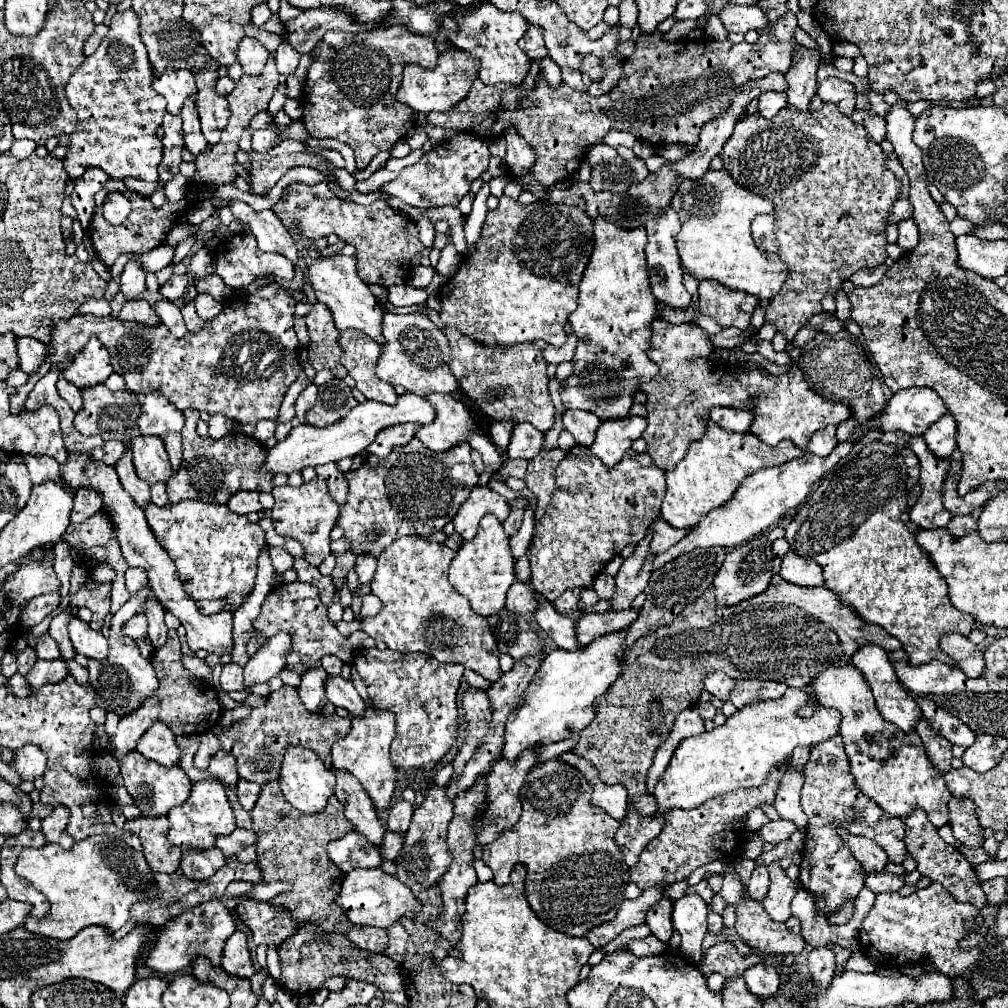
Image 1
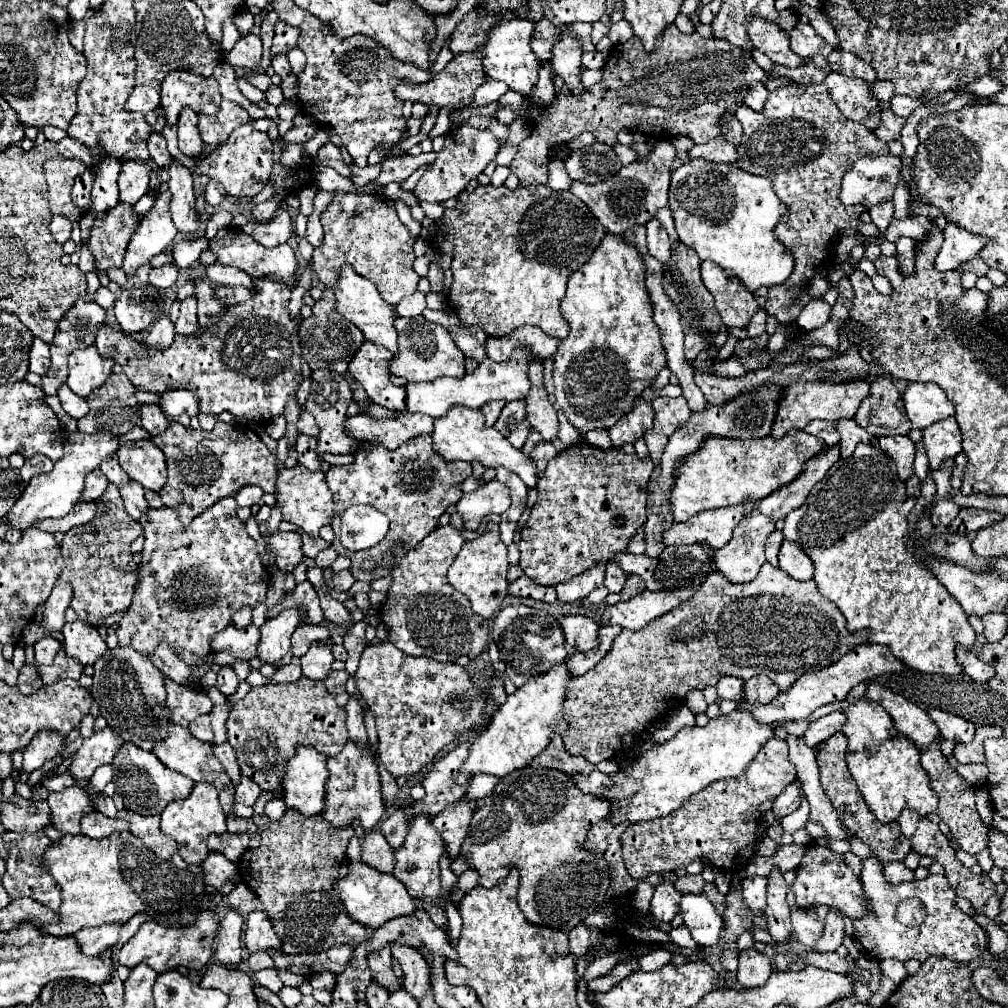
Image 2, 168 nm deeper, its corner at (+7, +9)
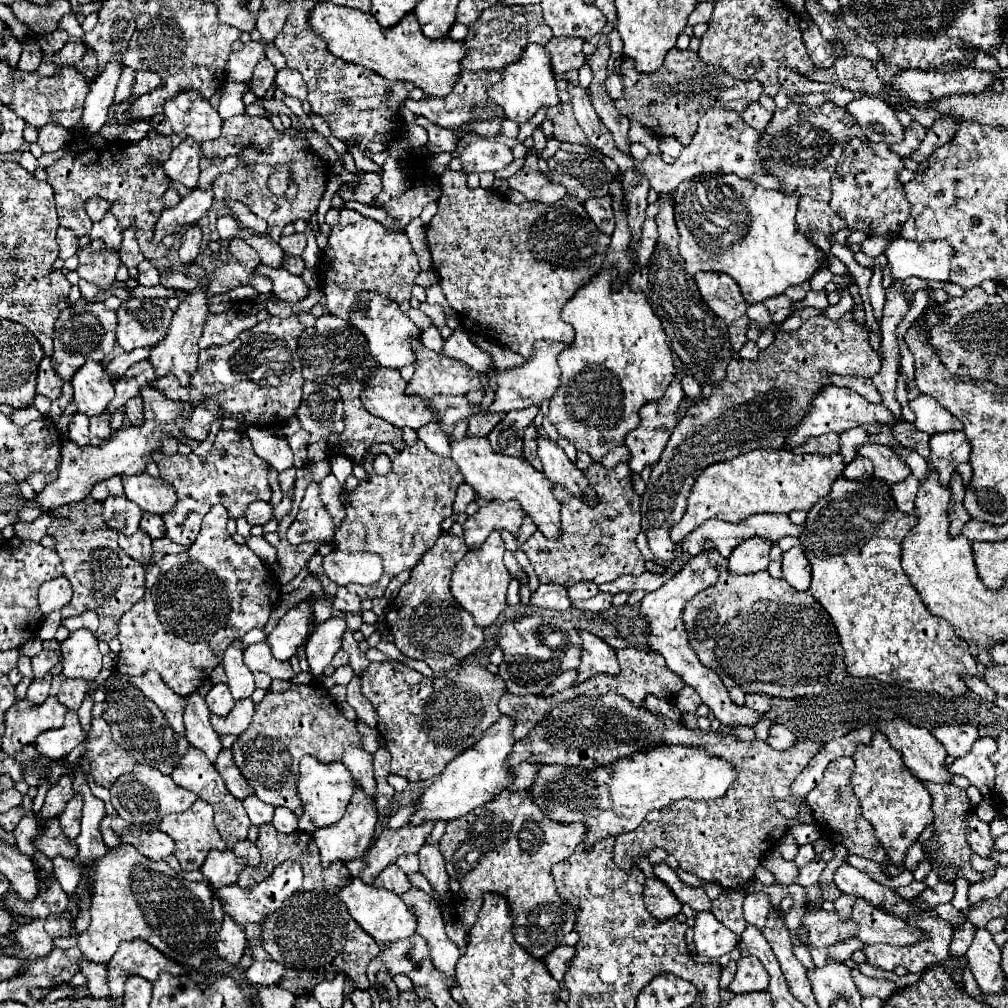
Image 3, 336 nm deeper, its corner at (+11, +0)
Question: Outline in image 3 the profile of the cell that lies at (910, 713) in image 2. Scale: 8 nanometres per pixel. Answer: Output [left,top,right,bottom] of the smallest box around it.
[879,718,951,784]

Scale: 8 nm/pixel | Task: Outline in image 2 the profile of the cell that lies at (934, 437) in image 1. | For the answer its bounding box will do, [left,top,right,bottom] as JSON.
[923,417,963,469]

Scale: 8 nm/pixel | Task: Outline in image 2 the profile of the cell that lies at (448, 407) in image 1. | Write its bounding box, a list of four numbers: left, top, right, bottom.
[431,407,539,489]

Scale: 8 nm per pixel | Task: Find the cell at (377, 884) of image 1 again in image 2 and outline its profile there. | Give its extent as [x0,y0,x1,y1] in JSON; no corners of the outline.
[335,861,415,929]

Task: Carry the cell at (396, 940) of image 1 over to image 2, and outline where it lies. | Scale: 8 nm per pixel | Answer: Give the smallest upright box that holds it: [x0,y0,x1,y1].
[391,943,429,1001]

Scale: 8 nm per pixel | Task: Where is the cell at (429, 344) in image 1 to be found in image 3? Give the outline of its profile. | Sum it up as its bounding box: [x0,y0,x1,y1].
[407,336,483,398]

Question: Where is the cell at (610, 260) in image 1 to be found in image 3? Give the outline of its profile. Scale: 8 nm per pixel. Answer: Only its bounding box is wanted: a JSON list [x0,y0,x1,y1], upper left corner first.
[549,270,675,462]

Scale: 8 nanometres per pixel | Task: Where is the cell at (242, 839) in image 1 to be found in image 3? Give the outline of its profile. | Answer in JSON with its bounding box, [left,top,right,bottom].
[201,850,247,888]

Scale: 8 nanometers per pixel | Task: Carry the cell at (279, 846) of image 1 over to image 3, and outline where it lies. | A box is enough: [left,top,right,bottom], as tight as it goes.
[239,824,379,990]

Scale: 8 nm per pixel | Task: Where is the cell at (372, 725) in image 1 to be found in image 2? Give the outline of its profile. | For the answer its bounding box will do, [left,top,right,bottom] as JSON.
[323,741,385,829]

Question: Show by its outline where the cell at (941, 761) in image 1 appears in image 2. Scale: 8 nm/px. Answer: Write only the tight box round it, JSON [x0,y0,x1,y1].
[921,743,987,853]

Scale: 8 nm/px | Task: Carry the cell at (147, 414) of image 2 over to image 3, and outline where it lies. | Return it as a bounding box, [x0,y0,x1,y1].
[125,396,143,424]

